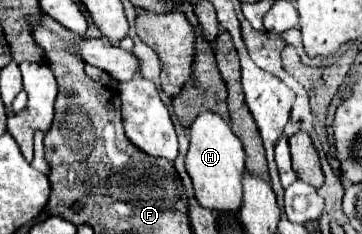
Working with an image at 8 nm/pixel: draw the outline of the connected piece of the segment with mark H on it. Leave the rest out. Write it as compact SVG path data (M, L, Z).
M200 112L190 126L190 148L186 156L186 172L194 182L194 194L198 204L204 208L216 208L222 212L238 210L242 206L242 172L244 172L244 150L230 124L216 112Z

